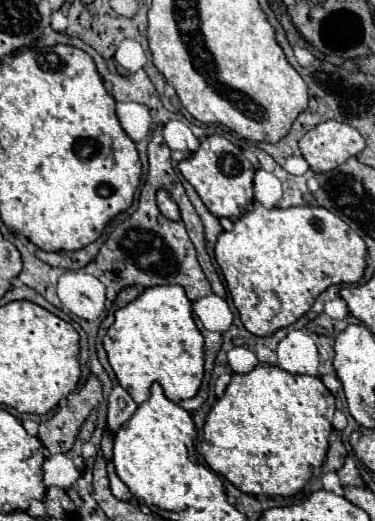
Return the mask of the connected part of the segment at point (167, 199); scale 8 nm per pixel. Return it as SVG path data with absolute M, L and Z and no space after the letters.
M159 190L159 192L157 192L157 204L159 204L159 210L163 212L165 218L169 218L169 220L179 220L179 218L181 218L181 216L179 216L179 208L177 208L177 204L173 202L173 198L169 196L169 192Z

